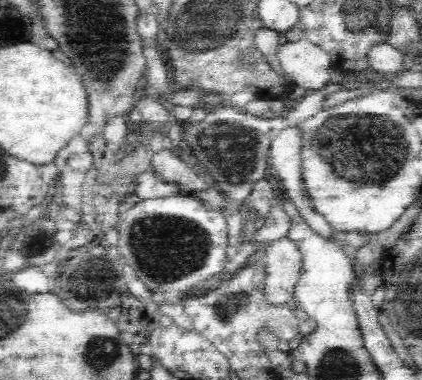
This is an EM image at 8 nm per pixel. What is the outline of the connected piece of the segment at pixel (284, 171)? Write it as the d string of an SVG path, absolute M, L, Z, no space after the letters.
M296 127L285 129L281 131L279 135L272 141L270 145L270 159L272 161L271 167L274 167L277 175L279 175L279 180L281 181L282 190L287 193L289 198L299 215L307 222L307 225L319 236L323 239L330 239L331 241L337 242L339 245L343 245L343 243L337 237L337 230L331 226L331 223L325 219L323 214L317 211L315 208L315 204L313 204L313 200L311 200L311 196L307 193L305 189L305 184L303 181L302 176L302 169L301 169L301 134L299 129Z

